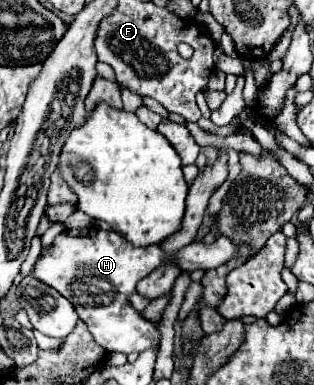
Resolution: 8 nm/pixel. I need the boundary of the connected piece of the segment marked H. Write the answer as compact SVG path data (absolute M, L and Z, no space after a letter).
M62 231L54 239L52 247L34 265L34 277L54 287L58 293L66 295L70 303L74 303L76 313L86 323L100 347L104 347L108 353L130 355L140 353L146 347L154 347L154 343L160 339L158 323L146 323L146 319L142 319L128 301L140 279L148 277L166 261L178 263L182 271L206 271L230 261L236 253L242 257L256 255L256 251L250 247L234 247L234 243L230 243L230 239L224 235L210 245L190 243L174 255L166 255L166 251L158 245L132 247L132 243L126 243L126 239L114 231L94 231L90 235L74 235L70 231Z

